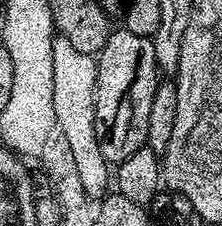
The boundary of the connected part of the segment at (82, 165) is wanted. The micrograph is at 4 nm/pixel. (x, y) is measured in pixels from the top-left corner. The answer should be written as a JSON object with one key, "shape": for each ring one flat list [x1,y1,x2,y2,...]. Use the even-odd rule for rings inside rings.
{"shape":[[56,39,53,43,53,111,57,129,64,133,74,162,77,163,78,178,91,197,102,198,108,192,109,162,97,147,95,130,95,92,97,91,98,60,85,51,77,51,73,43]]}

